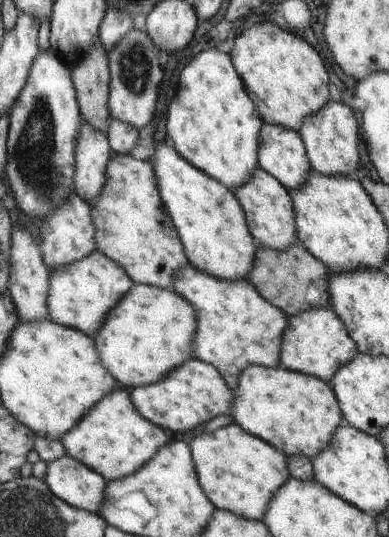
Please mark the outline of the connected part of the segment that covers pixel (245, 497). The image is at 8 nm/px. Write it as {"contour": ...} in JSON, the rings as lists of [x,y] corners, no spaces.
{"contour":[[[234,422],[215,433],[199,434],[189,445],[205,496],[217,509],[225,509],[250,521],[263,520],[274,494],[290,477],[284,452],[246,433]]]}

